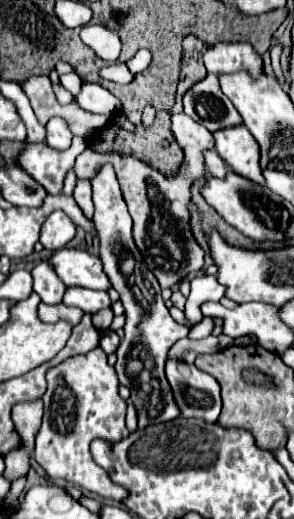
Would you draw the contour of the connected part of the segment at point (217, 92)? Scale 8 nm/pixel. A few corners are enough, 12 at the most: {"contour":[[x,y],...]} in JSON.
{"contour":[[217,76],[183,96],[185,114],[209,132],[241,124]]}

